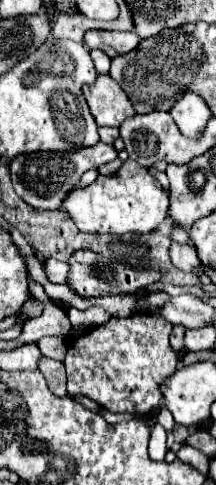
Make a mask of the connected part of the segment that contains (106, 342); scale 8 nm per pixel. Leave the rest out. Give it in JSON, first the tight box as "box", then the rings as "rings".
{"box":[64,313,178,415],"rings":[[[132,313],[130,317],[110,317],[104,325],[86,329],[76,337],[68,337],[68,351],[64,359],[68,373],[68,393],[84,395],[112,413],[148,415],[162,401],[160,383],[168,375],[172,375],[178,365],[178,355],[168,341],[170,331],[172,331],[172,323],[166,321],[164,317],[150,313]]]}

